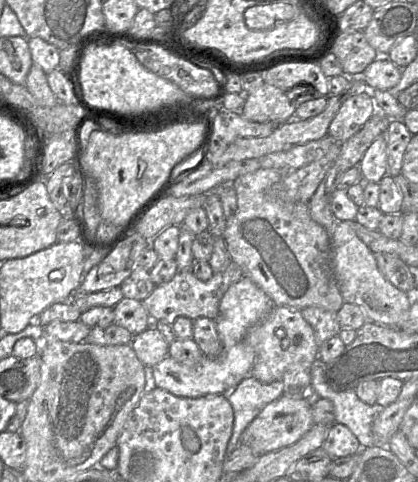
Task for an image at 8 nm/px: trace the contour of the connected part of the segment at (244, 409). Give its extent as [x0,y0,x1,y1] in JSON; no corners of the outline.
[227,375,284,455]

